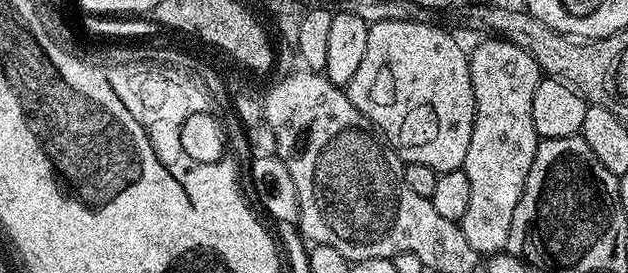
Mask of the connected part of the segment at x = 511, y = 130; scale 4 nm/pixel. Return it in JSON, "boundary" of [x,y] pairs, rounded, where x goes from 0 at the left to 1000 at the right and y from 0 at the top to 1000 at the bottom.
{"boundary":[[[796,136],[768,143],[772,147],[747,201],[756,399],[750,531],[744,531],[737,623],[744,634],[745,674],[750,678],[750,725],[744,747],[744,780],[737,780],[732,821],[737,868],[744,868],[744,897],[750,897],[750,912],[756,912],[761,938],[777,941],[799,930],[809,908],[814,795],[820,795],[820,751],[826,751],[826,722],[833,722],[839,634],[846,634],[846,590],[852,590],[858,498],[852,487],[852,443],[846,443],[846,399],[865,264],[839,190],[826,179],[826,165]]]}

